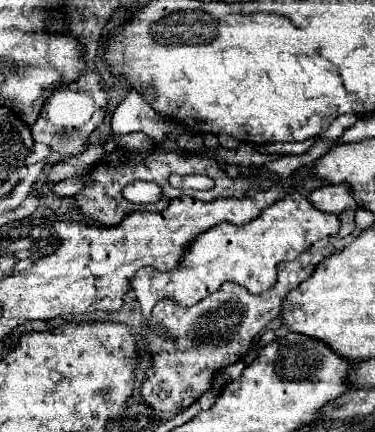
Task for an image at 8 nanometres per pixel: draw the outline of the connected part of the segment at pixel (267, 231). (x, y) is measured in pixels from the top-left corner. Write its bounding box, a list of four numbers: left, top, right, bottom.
[130,192,338,321]

